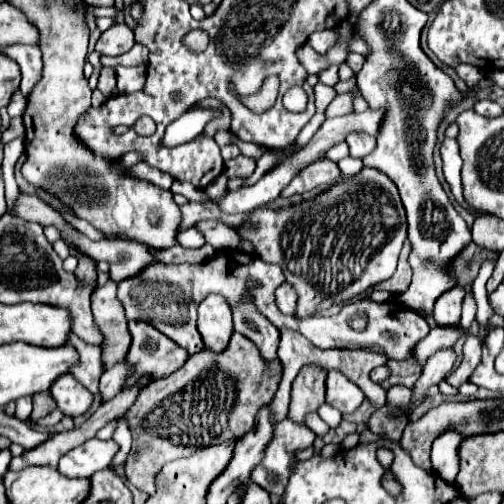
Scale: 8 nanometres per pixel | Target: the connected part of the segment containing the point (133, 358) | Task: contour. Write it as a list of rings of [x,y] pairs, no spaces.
[[[129,320],[129,332],[133,336],[133,342],[127,358],[135,366],[133,378],[127,382],[129,386],[141,374],[151,374],[155,380],[159,380],[175,372],[189,358],[183,348],[179,348],[173,340],[143,320]]]

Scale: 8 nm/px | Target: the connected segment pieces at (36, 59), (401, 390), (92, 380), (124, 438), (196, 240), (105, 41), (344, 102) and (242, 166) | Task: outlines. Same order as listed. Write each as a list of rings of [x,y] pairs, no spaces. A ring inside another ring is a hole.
[[[9,46],[7,54],[21,66],[21,92],[23,98],[29,96],[29,92],[33,92],[35,84],[41,80],[41,70],[43,70],[43,62],[41,62],[41,50],[35,46]]]
[[[393,386],[393,388],[387,390],[387,404],[403,408],[407,404],[413,404],[413,394],[405,386]]]
[[[75,334],[69,336],[67,344],[73,344],[73,346],[77,348],[79,356],[81,356],[81,362],[79,362],[75,368],[71,368],[73,376],[75,376],[95,398],[99,398],[99,376],[105,372],[99,346],[85,344],[85,342],[79,340]]]
[[[124,417],[118,420],[117,429],[112,437],[119,445],[119,450],[110,465],[110,468],[112,469],[116,469],[119,464],[125,462],[132,447],[132,436],[126,420],[127,419]]]
[[[195,227],[181,230],[179,236],[177,236],[177,240],[179,240],[181,246],[187,246],[187,248],[199,248],[205,244],[205,238],[203,238],[201,230]]]
[[[121,24],[121,26],[111,26],[109,30],[105,30],[101,34],[95,50],[99,50],[105,56],[115,58],[115,56],[121,56],[121,54],[129,52],[133,48],[133,44],[135,44],[133,30],[125,24]]]
[[[341,94],[337,96],[329,106],[327,106],[327,116],[341,116],[341,114],[347,114],[347,112],[353,112],[353,94]]]
[[[237,156],[233,160],[225,162],[225,176],[227,178],[249,178],[255,170],[255,160],[247,158],[247,156]]]

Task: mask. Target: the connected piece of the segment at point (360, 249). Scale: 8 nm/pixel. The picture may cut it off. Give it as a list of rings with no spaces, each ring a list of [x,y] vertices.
[[[363,168],[315,200],[277,212],[257,210],[239,234],[255,246],[261,260],[283,268],[285,280],[299,294],[295,318],[301,320],[391,278],[407,238],[407,220],[397,186],[383,172]]]

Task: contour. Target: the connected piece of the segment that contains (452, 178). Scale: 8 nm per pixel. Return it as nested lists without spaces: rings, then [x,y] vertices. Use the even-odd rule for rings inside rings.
[[[445,138],[441,142],[441,160],[443,160],[443,174],[445,174],[445,180],[453,192],[453,198],[455,202],[465,208],[473,218],[481,218],[483,212],[471,208],[465,198],[463,198],[463,186],[461,186],[461,156],[459,156],[459,146],[457,146],[457,140],[451,140],[451,138]]]

